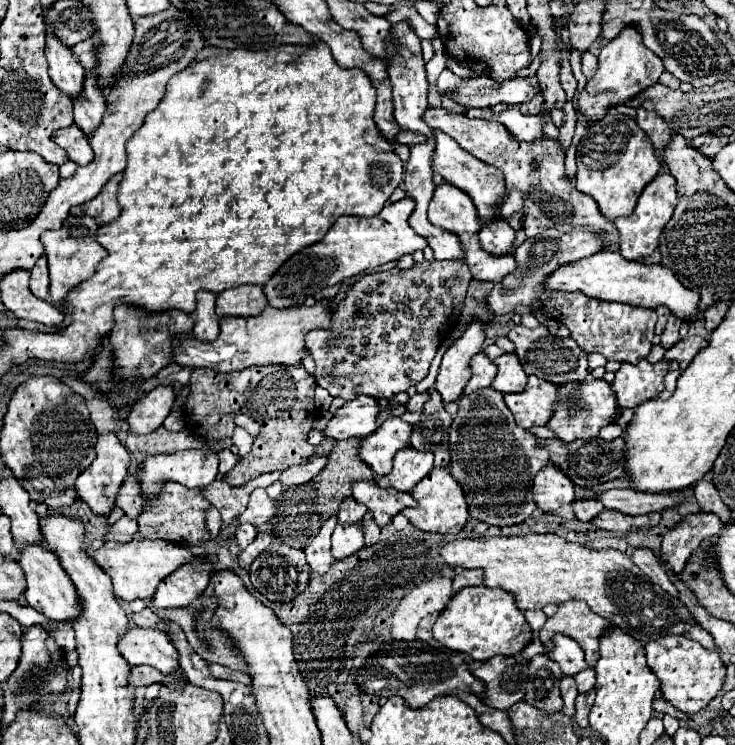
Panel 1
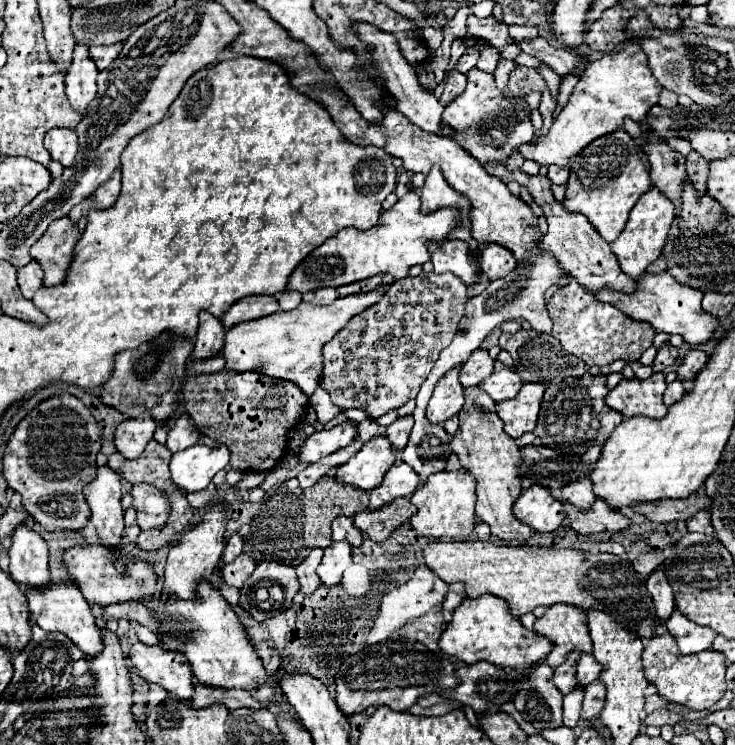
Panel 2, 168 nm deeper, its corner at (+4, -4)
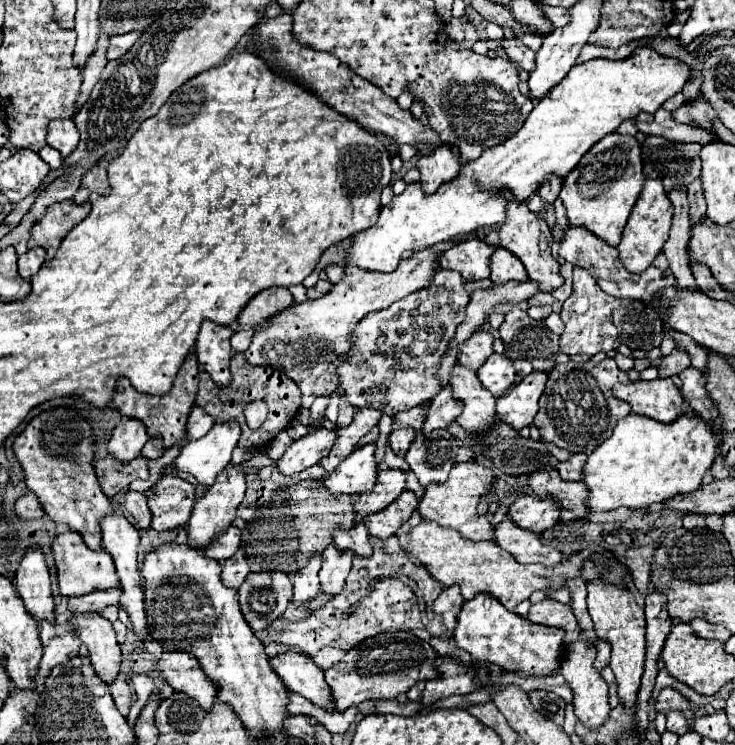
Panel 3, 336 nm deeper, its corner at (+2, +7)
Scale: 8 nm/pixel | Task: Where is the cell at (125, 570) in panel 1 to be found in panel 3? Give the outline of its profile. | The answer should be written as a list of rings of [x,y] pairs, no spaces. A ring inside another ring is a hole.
[[[64,531],[64,533],[56,535],[56,539],[52,541],[52,553],[54,553],[56,571],[58,571],[60,595],[76,597],[76,595],[92,593],[92,591],[102,591],[102,589],[118,587],[116,569],[114,569],[112,559],[108,557],[108,553],[104,549],[100,549],[100,551],[88,549],[78,533]]]

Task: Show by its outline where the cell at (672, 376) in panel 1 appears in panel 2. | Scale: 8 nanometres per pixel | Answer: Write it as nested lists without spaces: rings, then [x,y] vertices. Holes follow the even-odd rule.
[[[680,380],[670,382],[668,388],[666,388],[666,392],[664,392],[664,404],[666,404],[666,406],[672,406],[672,402],[680,400],[682,394],[684,394],[684,386],[680,384]]]

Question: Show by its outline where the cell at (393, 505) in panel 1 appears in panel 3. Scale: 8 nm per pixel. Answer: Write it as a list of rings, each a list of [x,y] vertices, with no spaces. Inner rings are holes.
[[[404,491],[382,513],[372,513],[370,517],[366,517],[364,525],[368,527],[372,537],[388,539],[410,519],[410,515],[416,511],[416,507],[418,507],[416,495],[412,491]]]

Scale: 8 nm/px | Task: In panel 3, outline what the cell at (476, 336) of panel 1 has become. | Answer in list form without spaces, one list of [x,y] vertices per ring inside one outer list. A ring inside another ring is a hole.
[[[446,385],[442,389],[442,393],[438,393],[438,397],[432,401],[430,411],[426,415],[424,421],[424,435],[428,437],[434,429],[446,429],[452,421],[456,421],[456,417],[462,413],[462,403],[454,401],[450,387]]]

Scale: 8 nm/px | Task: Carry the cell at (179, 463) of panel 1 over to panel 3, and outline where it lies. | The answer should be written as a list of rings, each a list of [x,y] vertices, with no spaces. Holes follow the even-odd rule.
[[[238,421],[216,423],[204,437],[188,441],[176,457],[178,471],[186,471],[202,485],[212,485],[216,475],[230,463],[232,449],[240,439]]]

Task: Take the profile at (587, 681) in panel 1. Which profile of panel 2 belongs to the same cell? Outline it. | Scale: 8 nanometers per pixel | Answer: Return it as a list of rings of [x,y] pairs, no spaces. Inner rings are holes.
[[[576,688],[568,696],[564,696],[564,724],[568,728],[574,728],[580,720],[582,698],[584,698],[584,688]]]

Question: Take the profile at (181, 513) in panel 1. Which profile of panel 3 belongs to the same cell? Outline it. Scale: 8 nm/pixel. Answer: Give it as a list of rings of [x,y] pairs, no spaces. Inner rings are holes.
[[[104,457],[94,463],[94,473],[102,491],[108,497],[114,497],[122,489],[128,487],[136,479],[146,480],[149,476],[148,459],[136,457],[128,465],[122,465],[114,457]]]

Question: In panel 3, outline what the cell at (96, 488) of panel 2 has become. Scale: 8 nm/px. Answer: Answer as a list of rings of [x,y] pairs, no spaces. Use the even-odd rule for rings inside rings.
[[[114,511],[110,517],[104,517],[100,521],[102,527],[102,547],[110,553],[110,557],[114,559],[116,565],[116,573],[120,579],[120,589],[122,589],[122,597],[120,597],[120,607],[128,613],[130,623],[134,633],[138,635],[140,641],[146,641],[148,637],[148,623],[146,623],[146,613],[144,613],[144,591],[142,591],[142,577],[140,577],[140,569],[138,569],[138,545],[140,545],[140,535],[138,529],[132,527],[126,517],[122,515],[122,511]]]

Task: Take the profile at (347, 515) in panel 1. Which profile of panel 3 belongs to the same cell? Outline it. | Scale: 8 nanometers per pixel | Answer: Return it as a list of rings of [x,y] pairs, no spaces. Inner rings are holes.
[[[354,525],[348,531],[338,529],[338,533],[334,533],[334,547],[338,551],[352,551],[360,557],[372,555],[372,547],[368,543],[368,529],[364,525]]]

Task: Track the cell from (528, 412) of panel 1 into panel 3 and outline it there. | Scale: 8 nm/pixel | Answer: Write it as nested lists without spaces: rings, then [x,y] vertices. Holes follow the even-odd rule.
[[[532,371],[526,375],[520,385],[496,401],[496,417],[516,431],[532,425],[546,379],[548,375],[544,371]]]

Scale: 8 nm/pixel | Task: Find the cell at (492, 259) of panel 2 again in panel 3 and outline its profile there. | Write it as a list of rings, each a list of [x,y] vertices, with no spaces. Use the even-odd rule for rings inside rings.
[[[496,249],[496,253],[492,255],[490,267],[492,267],[492,275],[490,275],[492,285],[504,285],[508,281],[524,283],[528,277],[518,257],[514,257],[512,253],[506,253],[506,249]]]

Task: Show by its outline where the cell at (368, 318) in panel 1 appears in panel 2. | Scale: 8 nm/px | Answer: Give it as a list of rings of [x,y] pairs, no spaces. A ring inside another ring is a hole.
[[[422,272],[420,276],[406,276],[394,280],[388,290],[382,294],[382,300],[372,308],[362,310],[352,316],[346,328],[342,328],[328,344],[322,348],[324,368],[320,378],[320,388],[324,388],[332,402],[346,408],[366,410],[372,418],[386,414],[388,410],[400,408],[410,398],[416,396],[420,384],[426,380],[430,368],[434,368],[436,356],[442,348],[446,348],[458,328],[460,316],[466,304],[466,284],[450,272]]]

